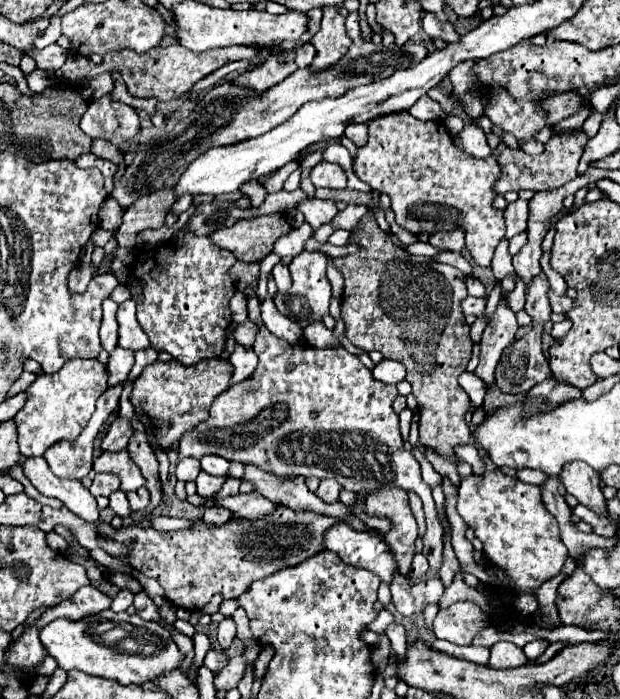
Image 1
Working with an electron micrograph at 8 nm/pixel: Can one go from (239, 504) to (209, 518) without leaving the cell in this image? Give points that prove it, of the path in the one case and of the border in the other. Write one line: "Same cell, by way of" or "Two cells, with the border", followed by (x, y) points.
Two cells, with the border (205, 509), (208, 509), (209, 507), (224, 507), (228, 510), (231, 510), (234, 513), (235, 517)

